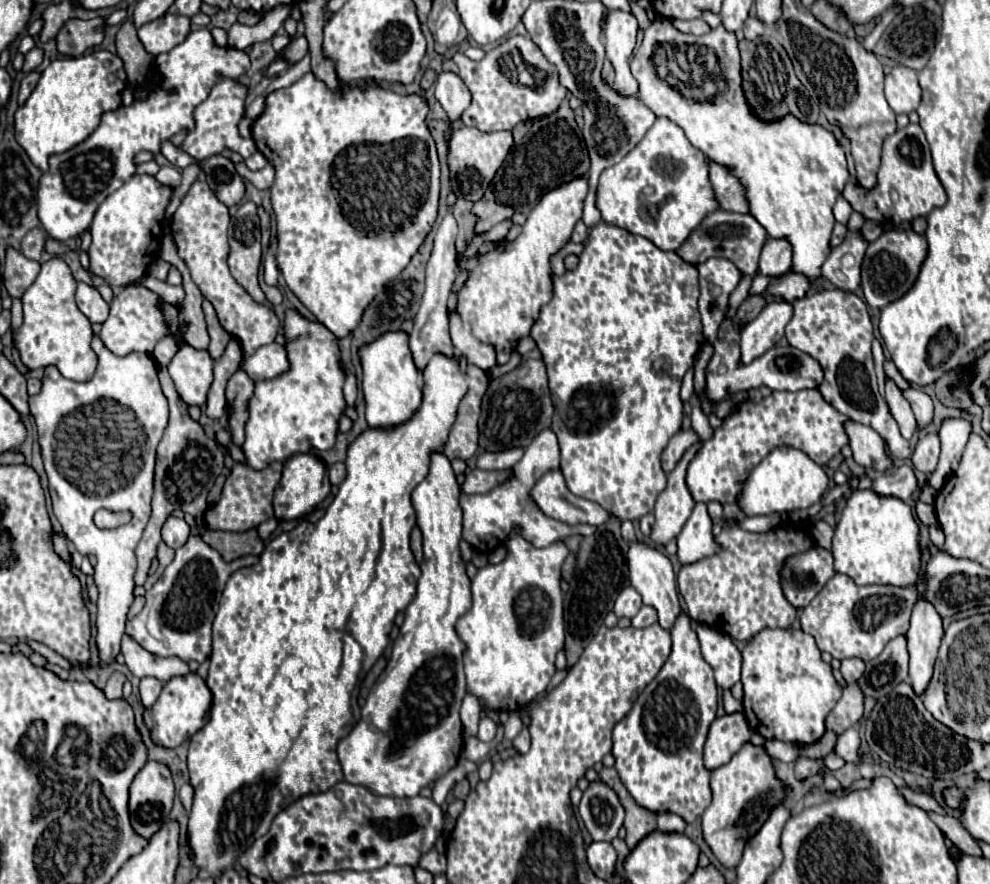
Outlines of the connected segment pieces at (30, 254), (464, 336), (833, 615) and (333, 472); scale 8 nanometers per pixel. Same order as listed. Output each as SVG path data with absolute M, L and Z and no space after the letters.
M33 229L33 233L27 233L21 241L21 253L27 259L39 261L41 253L43 253L43 245L45 245L45 235L41 229Z
M449 311L449 331L455 349L463 353L469 363L481 367L483 371L497 363L497 351L492 345L481 343L471 333L463 333L463 321L457 311Z
M837 573L827 581L827 587L823 587L805 609L801 609L799 621L801 629L815 637L819 649L829 651L835 659L841 661L847 657L859 657L863 661L871 661L891 639L905 635L905 629L909 629L909 615L915 599L917 593L913 593L913 587L859 587L851 577Z
M335 463L335 465L331 465L331 467L329 467L329 479L331 479L331 483L333 483L333 485L339 485L339 483L345 479L345 473L347 473L345 463Z

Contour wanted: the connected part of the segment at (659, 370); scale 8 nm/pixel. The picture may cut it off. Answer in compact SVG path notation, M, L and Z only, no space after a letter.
M599 223L591 229L585 249L579 255L579 265L575 267L575 271L567 271L561 277L553 275L551 281L553 281L553 297L549 303L541 307L539 319L531 327L531 337L535 339L543 355L547 375L549 375L549 389L551 389L551 399L555 405L551 429L557 433L559 447L561 447L561 471L565 475L565 481L571 493L599 503L603 509L609 509L609 513L621 519L639 519L653 511L657 495L665 489L667 477L661 469L659 455L661 455L661 449L665 449L669 437L673 437L679 431L679 425L683 419L683 403L679 399L681 379L685 371L693 365L695 355L703 345L703 325L701 325L701 315L697 309L697 297L699 297L697 269L695 265L681 259L675 251L661 251L645 237L631 235L625 229L619 229L607 223Z

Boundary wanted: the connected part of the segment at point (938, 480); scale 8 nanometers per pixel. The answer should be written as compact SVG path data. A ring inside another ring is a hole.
M947 419L947 421L943 421L941 431L939 431L939 437L941 437L941 457L939 457L937 469L933 471L933 475L929 479L929 483L937 491L955 473L969 433L971 433L971 423L965 421L965 419Z

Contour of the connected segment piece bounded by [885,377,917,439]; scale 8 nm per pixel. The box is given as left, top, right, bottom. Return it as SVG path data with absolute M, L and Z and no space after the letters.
M885 377L885 399L889 403L889 409L899 425L899 431L905 439L911 439L915 429L917 429L917 421L913 417L911 405L909 401L903 397L903 391L897 387L897 383L891 377Z

